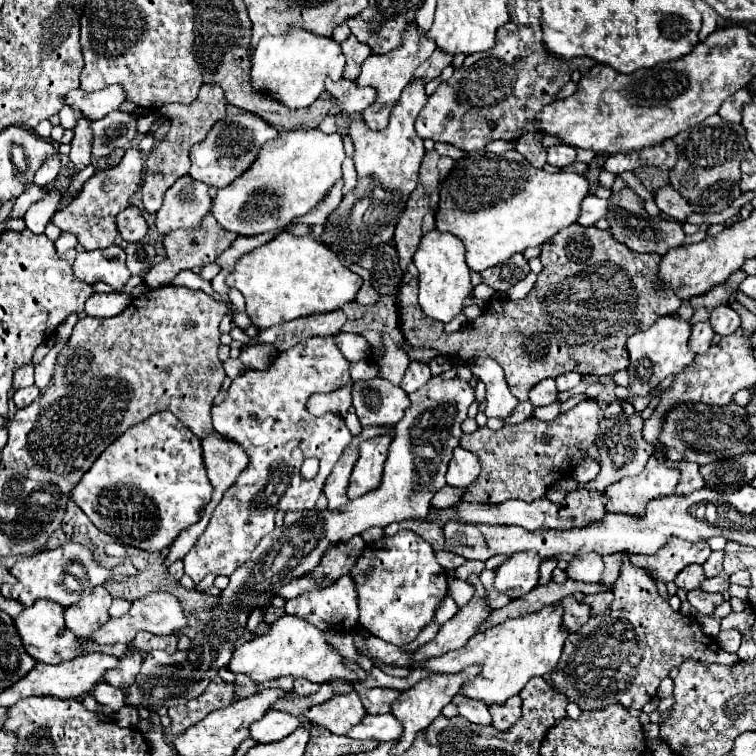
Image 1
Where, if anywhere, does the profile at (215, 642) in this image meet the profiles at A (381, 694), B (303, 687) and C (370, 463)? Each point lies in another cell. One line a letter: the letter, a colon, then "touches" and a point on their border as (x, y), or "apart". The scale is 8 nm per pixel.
A: apart
B: apart
C: touches (382, 473)

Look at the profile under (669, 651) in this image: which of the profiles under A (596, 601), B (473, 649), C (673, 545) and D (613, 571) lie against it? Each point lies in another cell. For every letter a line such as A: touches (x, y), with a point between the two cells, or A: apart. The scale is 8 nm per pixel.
A: touches (608, 607)
B: touches (560, 657)
C: touches (634, 565)
D: touches (620, 571)

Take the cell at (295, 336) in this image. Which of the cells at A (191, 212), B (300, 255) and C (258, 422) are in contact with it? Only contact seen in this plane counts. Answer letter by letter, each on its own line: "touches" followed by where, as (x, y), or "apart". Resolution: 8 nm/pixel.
A: apart
B: touches (300, 317)
C: touches (305, 339)

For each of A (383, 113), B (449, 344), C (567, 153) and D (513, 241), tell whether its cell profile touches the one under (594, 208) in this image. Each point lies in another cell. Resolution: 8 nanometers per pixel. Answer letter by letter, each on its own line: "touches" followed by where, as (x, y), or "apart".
A: apart
B: touches (584, 225)
C: apart
D: touches (580, 207)

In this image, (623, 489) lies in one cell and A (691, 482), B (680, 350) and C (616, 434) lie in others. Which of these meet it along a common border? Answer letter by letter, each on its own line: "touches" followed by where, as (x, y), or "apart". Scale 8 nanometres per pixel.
A: touches (679, 473)
B: apart
C: touches (632, 475)

